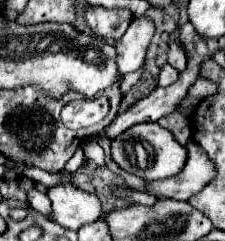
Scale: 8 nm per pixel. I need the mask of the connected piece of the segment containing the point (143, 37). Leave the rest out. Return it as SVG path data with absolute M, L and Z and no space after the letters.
M147 17L135 18L126 34L114 44L120 74L134 72L144 64L150 45L150 25L153 25L153 21Z

